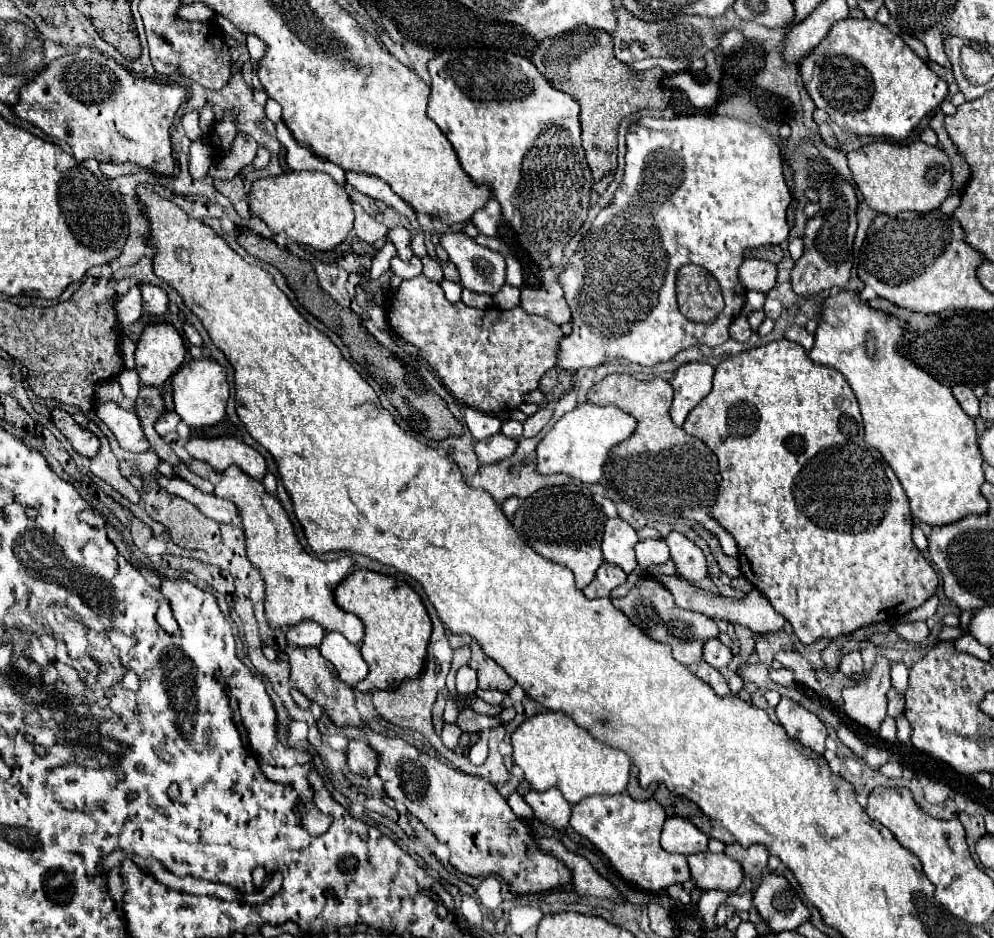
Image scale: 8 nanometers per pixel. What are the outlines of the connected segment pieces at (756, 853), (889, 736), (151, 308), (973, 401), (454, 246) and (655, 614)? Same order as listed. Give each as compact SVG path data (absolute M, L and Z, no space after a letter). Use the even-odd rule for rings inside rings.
M732 843L726 847L724 851L728 857L736 859L742 865L742 871L746 877L750 877L752 881L758 881L766 869L766 861L768 861L768 851L764 851L764 847L760 845L752 845L748 849L740 847L738 843Z
M886 717L886 719L884 719L878 735L880 735L884 741L888 741L888 743L894 743L894 741L896 741L896 723L894 723L892 717Z
M140 285L140 289L142 289L142 311L152 317L164 315L168 309L166 291L154 285Z
M956 385L956 387L952 387L952 393L954 393L956 401L960 403L960 407L966 411L966 415L970 415L970 417L978 415L978 399L972 389L968 389L966 385Z
M444 233L442 247L448 251L450 261L460 271L460 283L474 291L496 295L506 279L506 261L500 251L478 245L464 233Z
M644 577L634 589L630 589L630 593L626 597L612 599L612 603L634 625L644 629L644 633L648 633L654 641L668 643L672 647L672 651L674 651L674 659L684 663L684 665L692 665L694 661L702 659L702 645L708 641L708 637L718 637L718 627L716 627L714 619L710 619L710 617L706 617L702 613L680 609L674 603L672 595L668 595L668 591L650 577Z

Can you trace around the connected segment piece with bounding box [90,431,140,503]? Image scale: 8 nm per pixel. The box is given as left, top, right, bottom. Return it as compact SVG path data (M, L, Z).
M100 431L96 435L100 439L100 451L94 459L90 459L90 471L92 475L100 477L102 481L106 481L108 485L112 485L122 497L126 497L130 503L138 503L140 501L140 495L138 491L128 483L128 479L124 479L120 475L120 469L118 469L118 461L114 457L114 453L110 451L110 445L108 445L108 439L106 435Z

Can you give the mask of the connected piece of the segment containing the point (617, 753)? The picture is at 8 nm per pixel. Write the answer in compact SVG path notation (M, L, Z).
M542 711L536 713L532 717L528 717L510 737L512 741L512 759L518 767L522 767L524 771L524 779L530 783L530 787L534 791L546 791L550 787L556 787L562 791L564 799L568 803L578 803L590 795L614 795L614 793L624 793L626 785L628 785L628 773L630 773L630 759L622 749L610 747L606 743L602 743L600 739L592 737L588 733L588 729L580 727L574 723L574 719L570 715L566 715L564 711Z

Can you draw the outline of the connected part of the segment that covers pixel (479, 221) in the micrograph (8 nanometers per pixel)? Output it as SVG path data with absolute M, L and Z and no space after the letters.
M490 197L488 203L472 215L472 223L476 225L476 229L478 229L482 235L496 237L500 217L502 217L502 215L500 215L500 205L496 203L496 199Z

